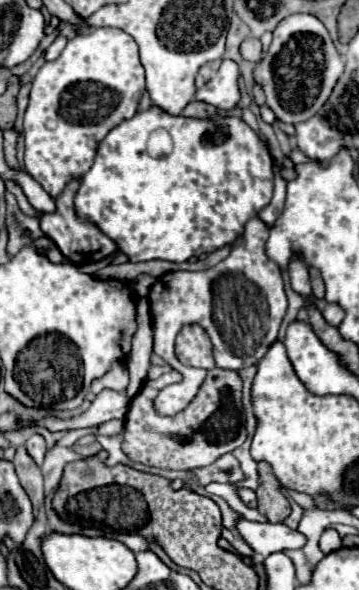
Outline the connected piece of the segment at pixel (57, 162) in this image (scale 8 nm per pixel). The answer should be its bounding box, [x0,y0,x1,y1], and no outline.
[23,27,145,199]

